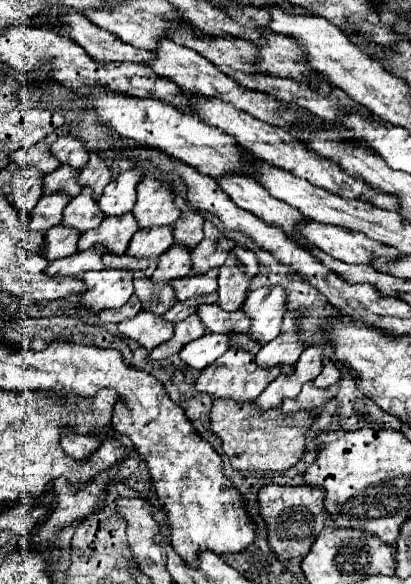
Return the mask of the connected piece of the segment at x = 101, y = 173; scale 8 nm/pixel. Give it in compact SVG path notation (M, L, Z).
M97 153L89 155L87 165L79 171L79 183L81 187L89 187L93 189L93 199L99 199L105 185L111 181L111 173L107 169L107 165L103 163L103 159Z

